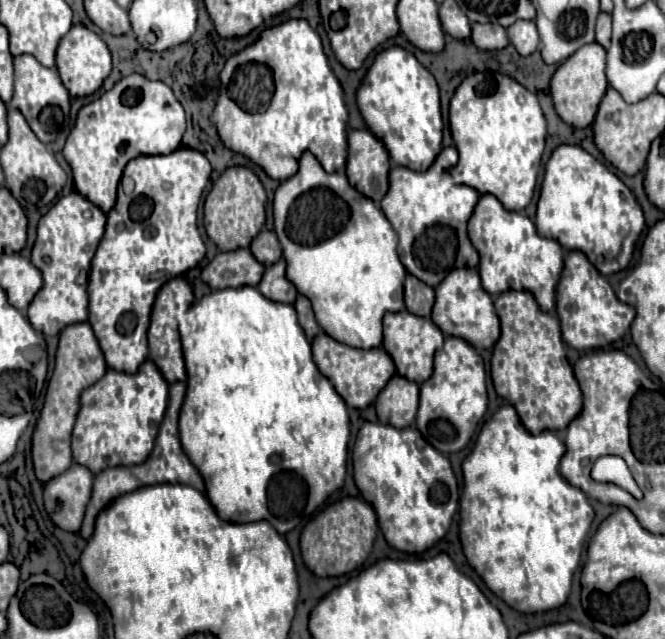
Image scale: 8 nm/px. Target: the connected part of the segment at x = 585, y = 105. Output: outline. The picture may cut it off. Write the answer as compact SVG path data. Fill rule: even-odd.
M597 42L585 44L579 48L569 60L565 60L551 78L551 96L557 114L563 122L575 128L587 128L595 122L599 104L607 92L607 76L605 76L605 48Z

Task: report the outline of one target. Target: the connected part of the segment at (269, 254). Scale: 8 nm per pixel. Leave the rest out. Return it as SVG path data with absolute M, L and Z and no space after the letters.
M261 230L257 234L257 238L251 242L251 252L265 266L275 264L283 256L281 244L279 244L275 232L271 232L271 230Z

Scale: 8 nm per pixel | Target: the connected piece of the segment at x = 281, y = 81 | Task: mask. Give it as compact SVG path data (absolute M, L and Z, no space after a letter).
M287 20L271 30L265 30L255 44L231 56L223 72L233 72L233 94L229 92L229 84L223 88L223 92L220 88L213 122L217 124L219 136L227 148L251 158L267 172L267 176L275 180L287 180L293 176L299 168L301 154L307 150L321 160L325 172L337 172L345 168L349 112L343 100L343 88L329 68L319 34L307 24L307 20Z

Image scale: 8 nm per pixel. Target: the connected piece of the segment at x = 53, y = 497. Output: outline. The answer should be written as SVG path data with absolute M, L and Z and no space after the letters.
M73 464L61 476L49 480L45 484L43 498L51 520L67 532L79 532L91 490L93 474L81 464Z

